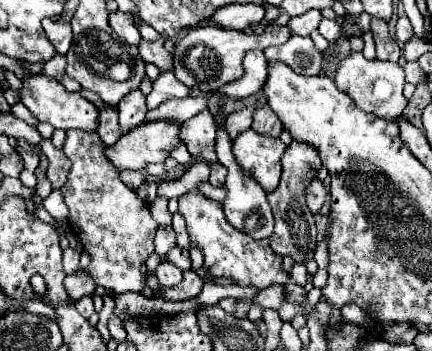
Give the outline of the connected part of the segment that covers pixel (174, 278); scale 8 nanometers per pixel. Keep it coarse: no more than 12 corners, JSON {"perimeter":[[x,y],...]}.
{"perimeter":[[161,263],[155,275],[163,287],[179,285],[181,269]]}

